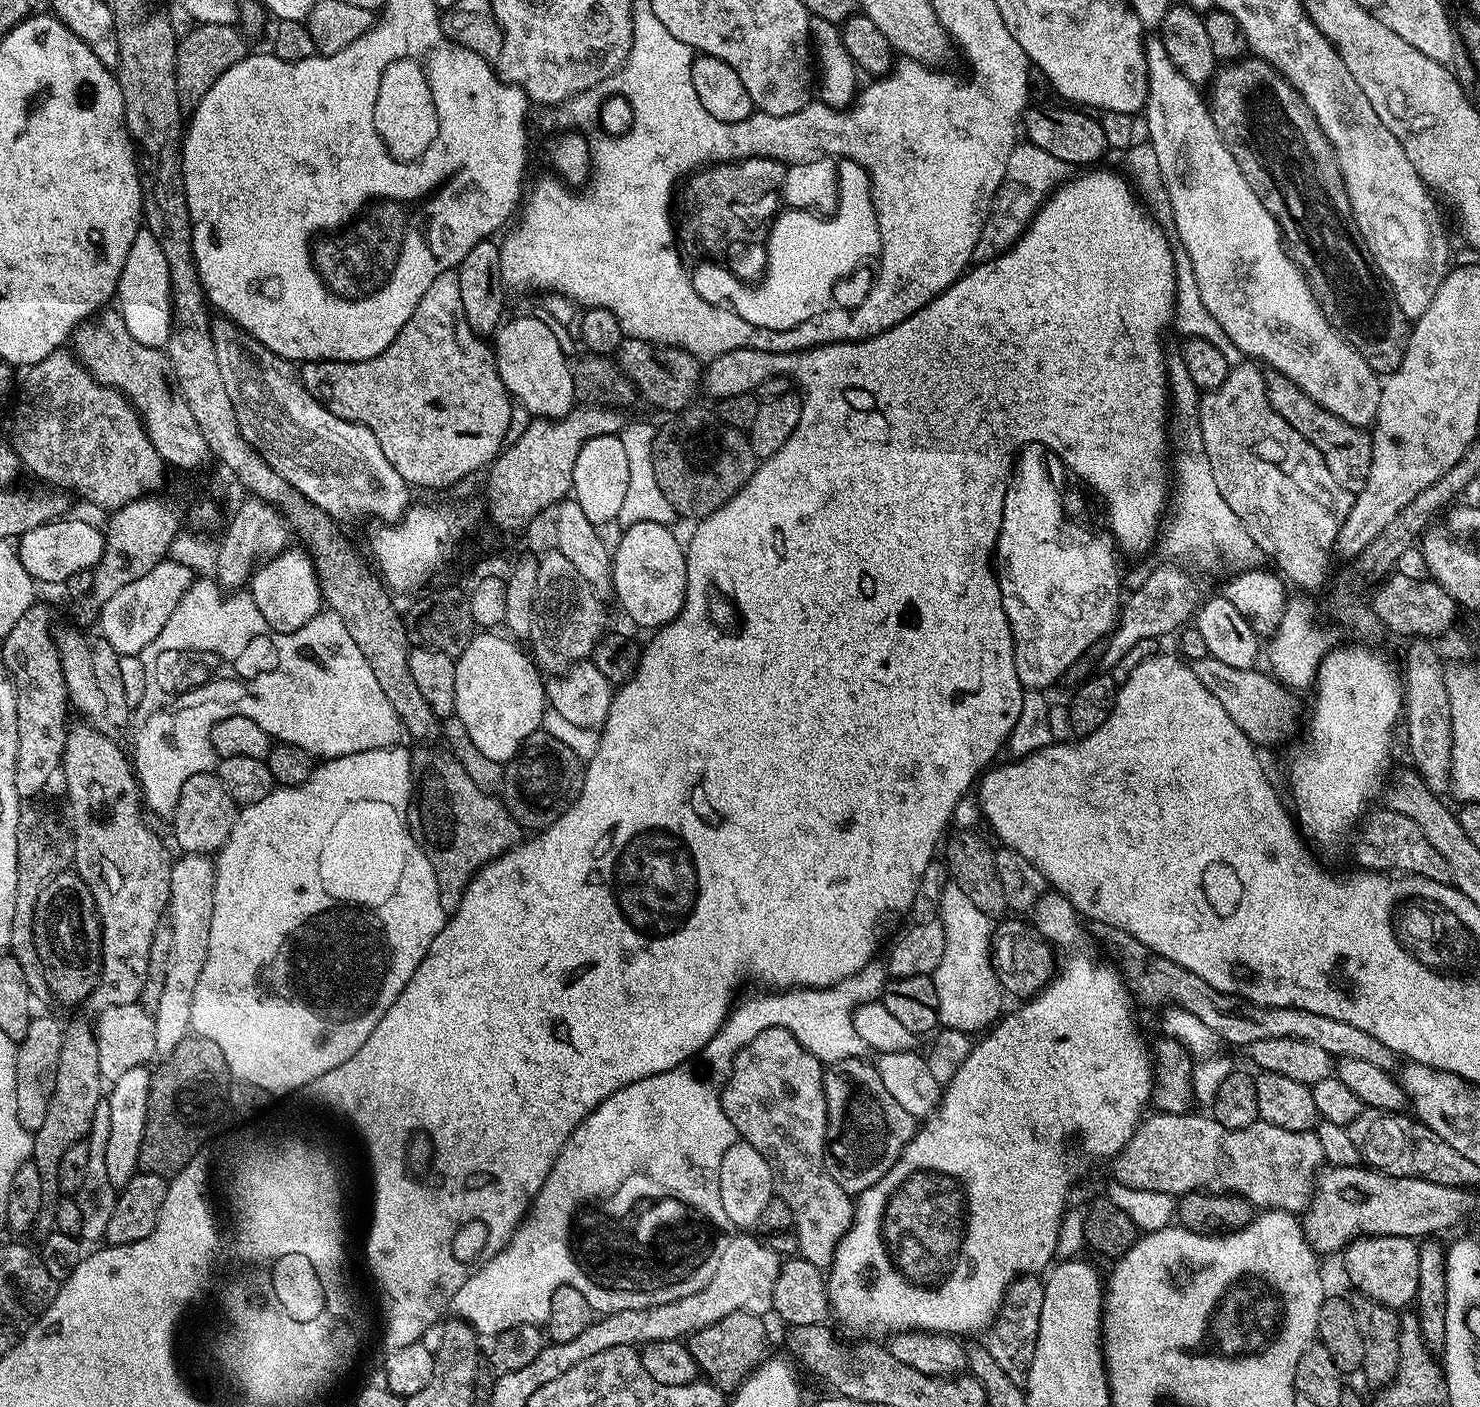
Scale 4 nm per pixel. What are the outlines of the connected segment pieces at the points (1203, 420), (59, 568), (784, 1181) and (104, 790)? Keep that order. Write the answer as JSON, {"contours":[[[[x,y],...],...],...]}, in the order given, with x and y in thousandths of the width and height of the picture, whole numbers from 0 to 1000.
{"contours":[[[[839,257],[830,264],[824,276],[814,278],[811,281],[811,305],[812,306],[812,314],[815,320],[815,326],[818,326],[818,334],[820,337],[820,343],[823,345],[823,351],[826,351],[826,354],[828,354],[828,360],[831,360],[831,362],[834,362],[834,365],[836,365],[836,368],[847,382],[847,385],[852,393],[856,397],[857,395],[863,401],[861,403],[866,407],[867,412],[870,414],[874,412],[878,418],[892,418],[895,415],[895,409],[897,407],[897,392],[899,395],[899,393],[902,390],[903,380],[909,368],[909,365],[914,362],[915,353],[914,350],[909,350],[907,345],[904,345],[904,343],[901,343],[901,337],[899,337],[899,334],[896,334],[896,328],[893,326],[893,323],[891,323],[891,320],[888,316],[884,316],[882,310],[877,308],[877,306],[874,306],[874,303],[872,303],[872,300],[869,300],[869,297],[866,297],[861,291],[861,289],[857,285],[855,265],[851,265],[851,263],[853,262],[851,258]]],[[[41,368],[35,370],[28,374],[23,374],[23,377],[18,377],[18,380],[12,382],[11,393],[18,402],[18,408],[30,415],[43,416],[44,412],[53,406],[64,404],[70,393],[70,380],[59,370],[46,370]]],[[[521,731],[520,732],[515,732],[515,735],[512,735],[510,738],[505,740],[505,743],[498,748],[497,752],[495,753],[495,758],[491,763],[492,768],[488,770],[486,773],[486,783],[488,783],[488,789],[491,792],[491,795],[493,795],[493,797],[496,800],[498,808],[502,812],[509,814],[509,817],[512,817],[512,820],[515,820],[515,823],[518,823],[518,829],[520,829],[520,834],[522,835],[522,843],[524,849],[526,852],[531,854],[531,857],[534,857],[534,863],[536,866],[536,871],[538,872],[538,886],[540,892],[547,896],[550,900],[553,900],[555,903],[559,902],[562,897],[562,892],[565,890],[566,883],[572,877],[572,874],[576,870],[576,862],[577,861],[577,853],[574,847],[569,846],[569,843],[566,843],[566,840],[564,840],[564,837],[561,837],[559,834],[557,832],[557,810],[558,809],[558,778],[557,777],[557,759],[555,754],[550,749],[547,749],[539,741],[539,738],[536,738],[536,735],[534,735],[534,732],[530,731]]],[[[59,513],[47,514],[42,541],[43,560],[46,562],[46,577],[49,596],[53,601],[50,619],[55,623],[65,640],[68,651],[68,697],[64,704],[66,717],[82,715],[94,711],[96,701],[101,687],[101,670],[104,670],[105,660],[111,653],[115,638],[115,621],[117,609],[114,609],[105,591],[97,584],[96,564],[90,544],[84,534],[75,526],[72,520]]]]}

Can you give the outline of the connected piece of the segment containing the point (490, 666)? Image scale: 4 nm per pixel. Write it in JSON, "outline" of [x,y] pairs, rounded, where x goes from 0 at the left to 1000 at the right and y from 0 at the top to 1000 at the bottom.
{"outline":[[[324,448],[307,470],[307,510],[311,512],[323,533],[334,541],[343,542],[351,534],[355,524],[364,520],[370,501],[369,486],[357,464],[349,459],[347,454],[332,449]]]}

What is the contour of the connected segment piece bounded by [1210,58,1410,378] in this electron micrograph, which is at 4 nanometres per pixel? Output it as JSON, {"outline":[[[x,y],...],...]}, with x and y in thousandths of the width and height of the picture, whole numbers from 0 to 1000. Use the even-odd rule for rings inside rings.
{"outline":[[[839,41],[830,44],[818,58],[818,76],[820,90],[826,95],[826,101],[834,109],[834,115],[842,124],[842,129],[850,138],[853,146],[858,149],[865,162],[871,182],[882,198],[891,217],[903,232],[905,240],[923,256],[932,269],[936,269],[947,257],[951,245],[953,228],[945,220],[943,213],[931,198],[930,191],[922,176],[922,170],[916,160],[912,141],[908,134],[905,116],[900,107],[900,102],[891,90],[885,75],[874,64],[874,61],[861,47],[851,41]]]}

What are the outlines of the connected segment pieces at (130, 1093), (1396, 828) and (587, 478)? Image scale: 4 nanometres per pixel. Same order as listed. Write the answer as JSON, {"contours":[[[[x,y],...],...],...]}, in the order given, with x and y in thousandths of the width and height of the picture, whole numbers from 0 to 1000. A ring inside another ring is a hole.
{"contours":[[[[97,756],[92,756],[89,760],[85,760],[82,765],[75,768],[76,774],[72,774],[72,781],[74,786],[74,809],[72,812],[72,831],[74,840],[80,846],[91,837],[95,829],[93,820],[98,818],[96,809],[99,803],[100,794],[100,778],[103,762],[97,760]]],[[[925,576],[918,588],[919,595],[916,597],[916,611],[920,618],[960,623],[969,627],[976,627],[979,625],[977,610],[974,610],[974,607],[972,607],[972,604],[966,601],[964,593],[961,593],[961,590],[955,583],[950,581],[950,579],[947,577],[930,576]]],[[[418,309],[399,311],[388,328],[388,340],[386,352],[393,360],[393,365],[403,374],[418,370],[420,357],[423,354],[423,345],[426,345],[426,328]]]]}

